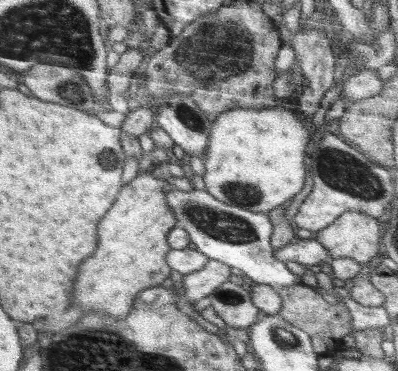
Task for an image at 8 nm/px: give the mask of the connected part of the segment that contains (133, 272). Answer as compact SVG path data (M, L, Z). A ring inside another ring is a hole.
M152 171L138 175L126 185L126 192L118 196L118 204L110 208L110 216L98 228L102 232L98 236L98 252L90 260L82 260L72 306L124 320L139 294L146 288L158 287L169 277L172 268L168 254L172 248L168 234L177 226L177 217L165 201L165 188L169 186L168 182L154 177Z

